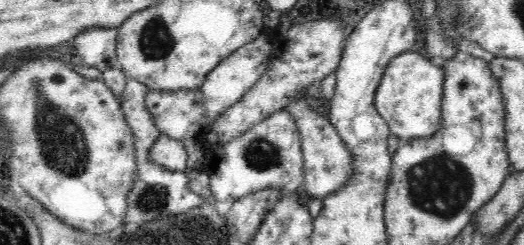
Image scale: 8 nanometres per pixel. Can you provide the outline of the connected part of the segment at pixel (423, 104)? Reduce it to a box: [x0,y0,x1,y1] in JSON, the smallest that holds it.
[375,51,445,139]

